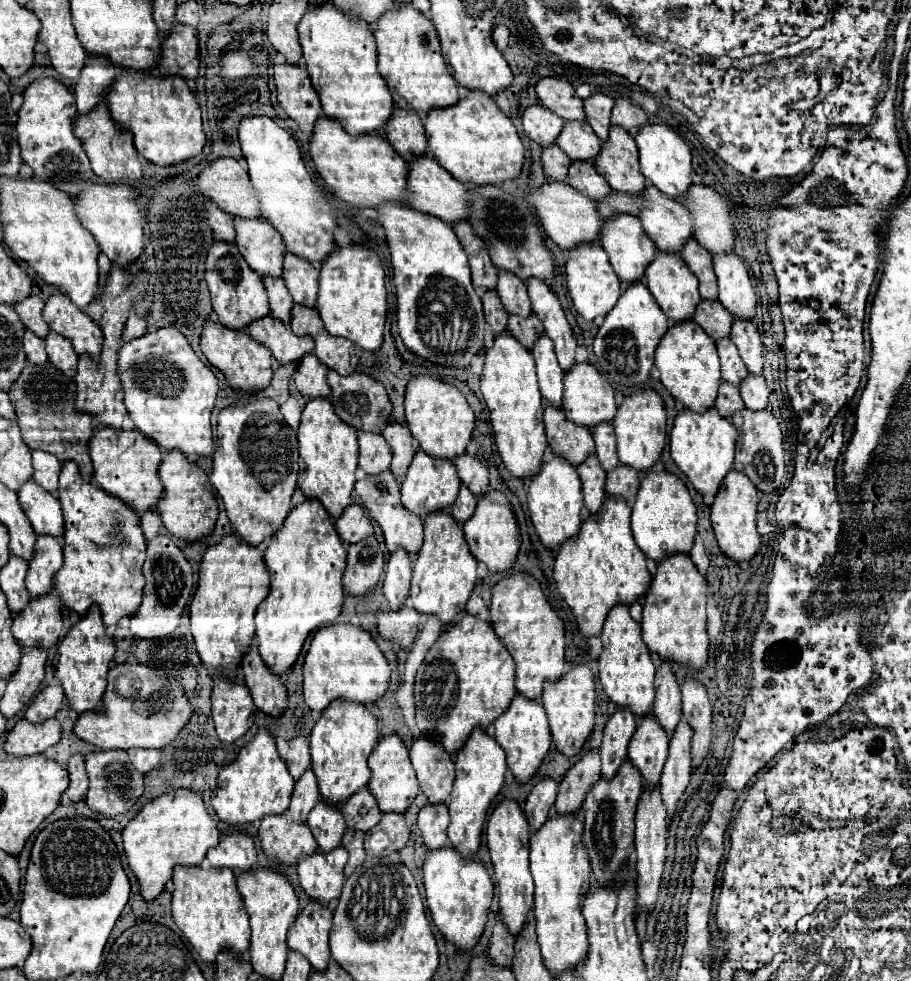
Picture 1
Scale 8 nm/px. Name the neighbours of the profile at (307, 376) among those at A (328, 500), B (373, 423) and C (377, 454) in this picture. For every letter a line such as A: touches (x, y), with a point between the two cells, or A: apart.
A: touches (319, 397)
B: touches (328, 383)
C: apart

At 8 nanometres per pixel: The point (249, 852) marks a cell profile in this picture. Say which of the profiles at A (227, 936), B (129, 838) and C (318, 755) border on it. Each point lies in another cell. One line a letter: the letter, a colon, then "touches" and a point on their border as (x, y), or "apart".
A: touches (222, 866)
B: touches (213, 845)
C: apart

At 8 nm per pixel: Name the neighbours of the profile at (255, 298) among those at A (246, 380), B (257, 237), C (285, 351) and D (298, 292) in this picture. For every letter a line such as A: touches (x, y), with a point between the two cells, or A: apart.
A: touches (226, 324)
B: touches (245, 261)
C: touches (255, 319)
D: apart

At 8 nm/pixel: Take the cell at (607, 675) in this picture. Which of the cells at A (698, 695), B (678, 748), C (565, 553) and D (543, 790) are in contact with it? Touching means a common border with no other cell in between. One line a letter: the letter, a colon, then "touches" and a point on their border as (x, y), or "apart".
A: apart
B: apart
C: touches (609, 611)
D: apart

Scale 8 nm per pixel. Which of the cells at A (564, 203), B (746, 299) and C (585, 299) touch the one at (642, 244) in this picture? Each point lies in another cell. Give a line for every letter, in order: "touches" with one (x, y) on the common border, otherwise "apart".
A: touches (600, 230)
B: apart
C: touches (610, 263)

